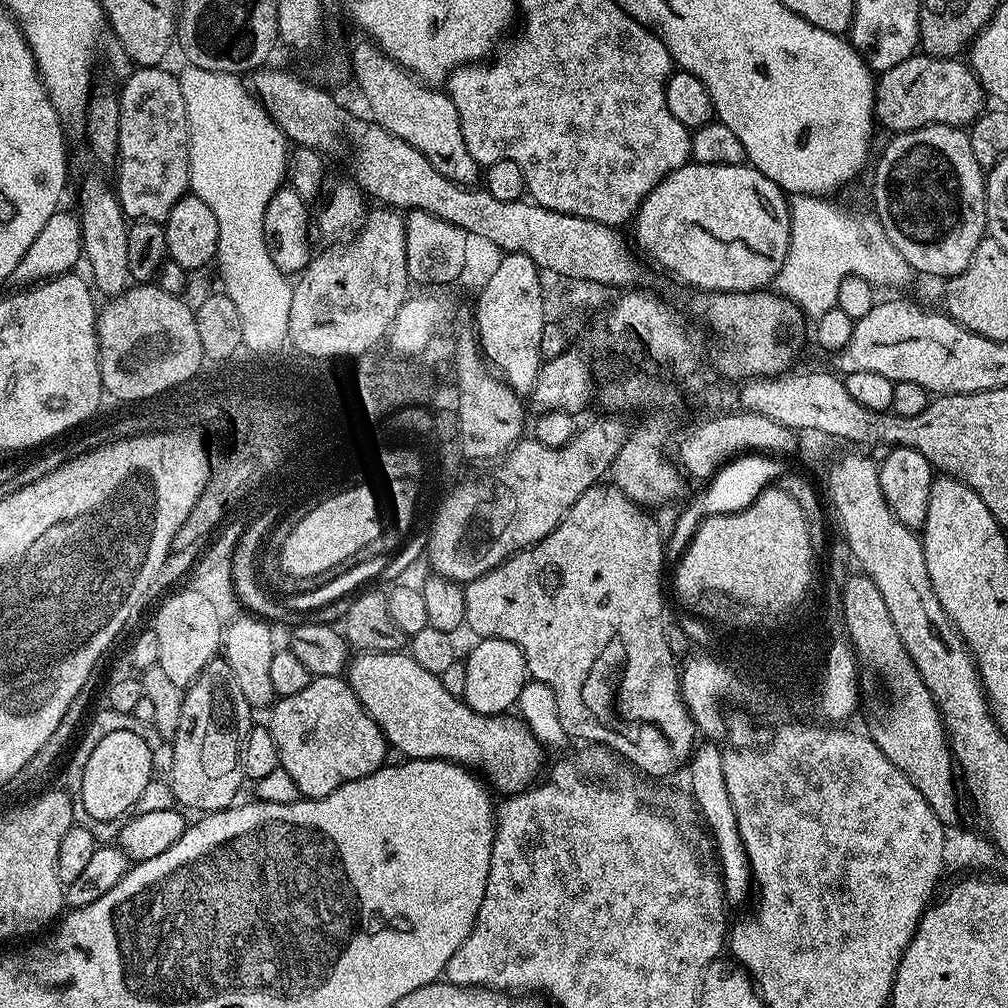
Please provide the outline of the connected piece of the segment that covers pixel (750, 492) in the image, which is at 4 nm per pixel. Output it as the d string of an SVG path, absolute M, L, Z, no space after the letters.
M745 454L736 457L735 460L728 461L711 480L703 485L704 492L700 492L681 511L678 518L678 526L674 526L674 534L667 537L666 556L669 561L679 561L683 556L688 541L696 533L700 526L700 521L705 520L708 516L725 516L731 512L740 512L743 508L748 508L762 494L765 488L769 487L781 475L779 459L773 458L768 454Z

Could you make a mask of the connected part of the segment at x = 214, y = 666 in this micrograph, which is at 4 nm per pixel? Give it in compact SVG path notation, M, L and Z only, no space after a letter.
M211 660L184 692L180 729L171 741L174 752L173 798L181 809L193 808L196 814L222 812L237 803L240 783L246 777L242 753L248 731L253 728L254 709L242 698L238 682L227 660Z

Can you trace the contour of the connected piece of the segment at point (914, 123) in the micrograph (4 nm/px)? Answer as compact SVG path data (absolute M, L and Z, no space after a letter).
M917 54L906 58L906 62L898 62L898 66L890 66L890 70L879 73L878 79L876 80L876 111L874 113L875 119L884 128L889 128L889 133L899 134L902 132L913 132L919 128L925 128L931 124L945 124L951 128L964 128L965 126L971 125L972 121L980 115L981 112L985 111L986 93L983 86L980 85L980 79L976 76L975 72L972 71L971 67L967 63L963 64L963 59L960 58L949 58L946 56L926 56L923 54Z

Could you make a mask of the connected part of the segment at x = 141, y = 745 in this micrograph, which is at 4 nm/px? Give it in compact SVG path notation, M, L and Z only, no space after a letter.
M119 730L107 735L98 746L90 748L87 757L88 761L79 773L78 792L78 799L87 813L101 822L116 820L124 815L127 817L153 776L153 750L137 734L130 733L129 730Z

